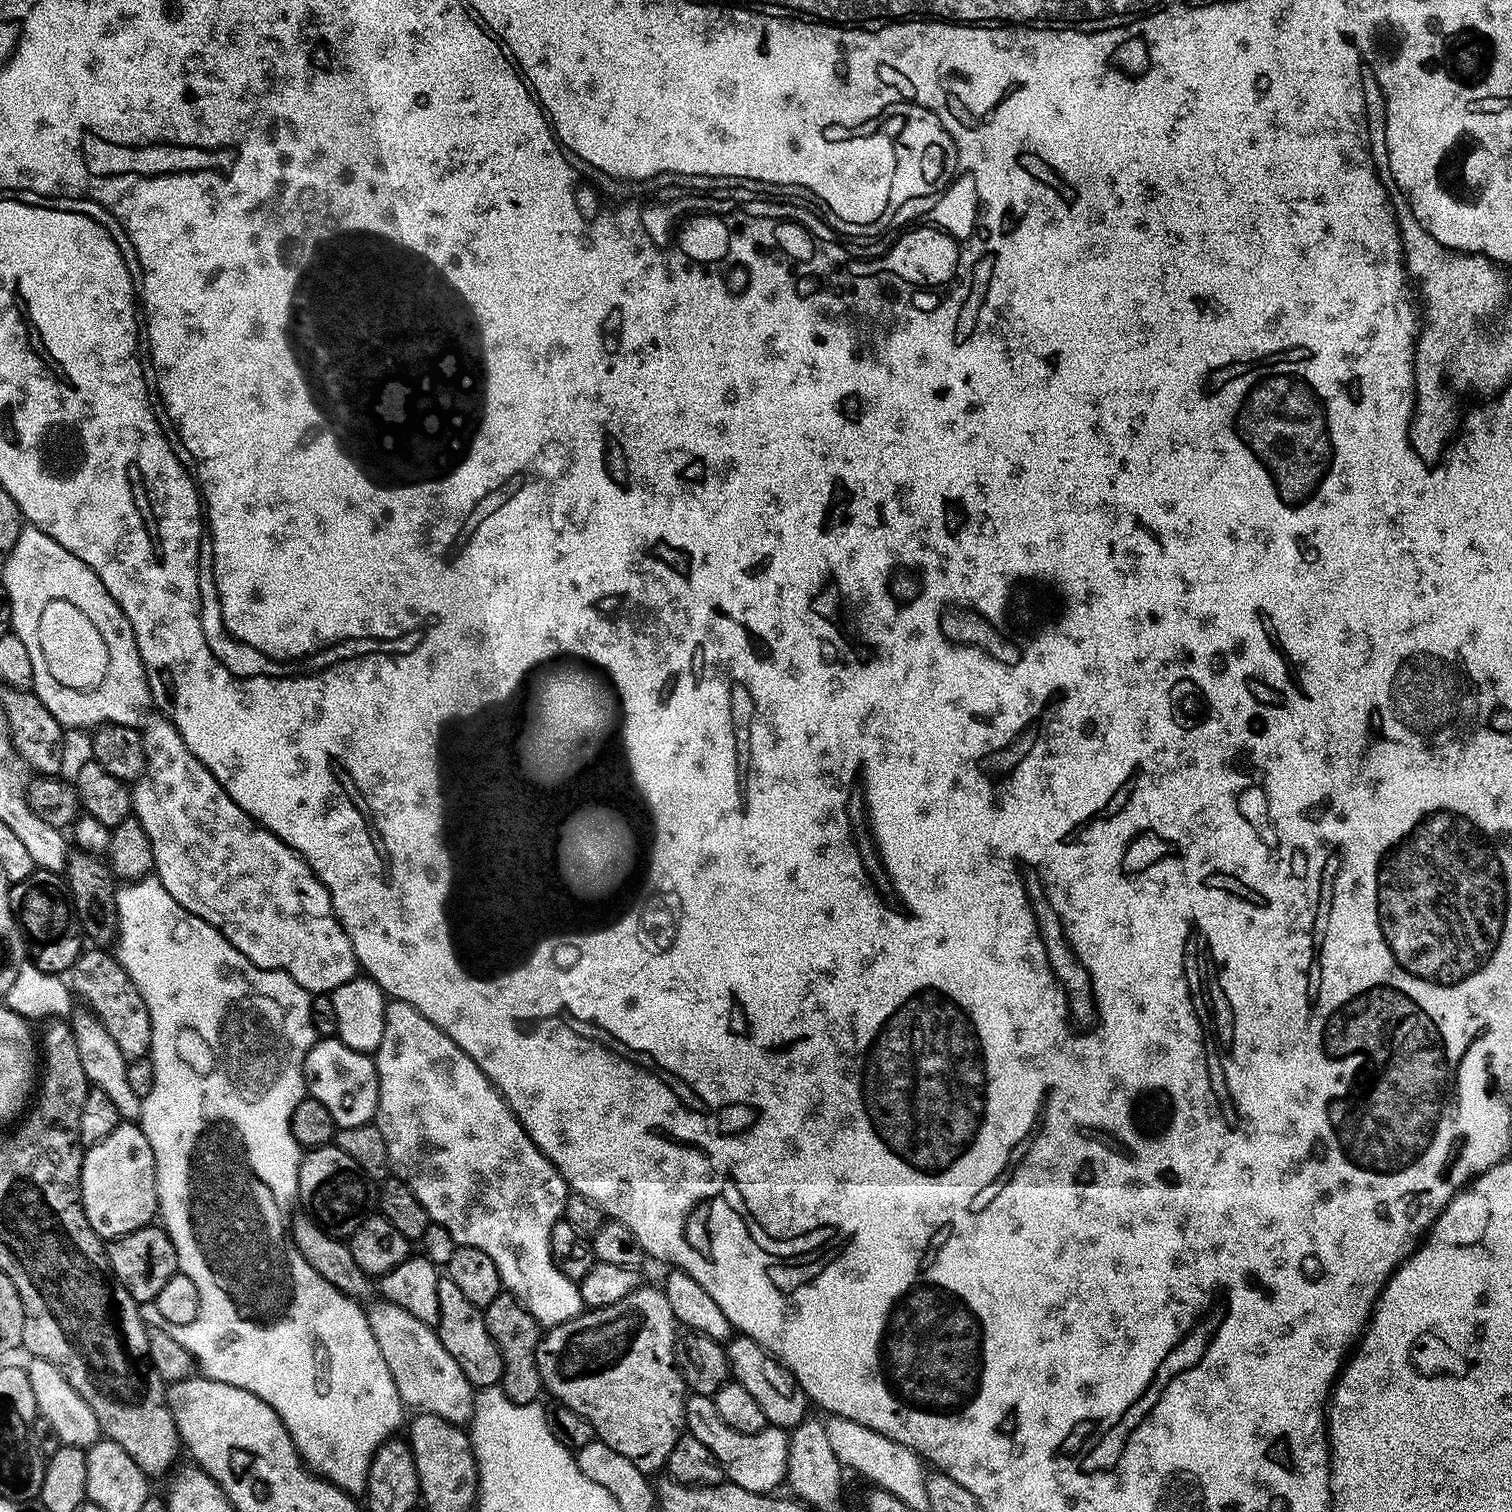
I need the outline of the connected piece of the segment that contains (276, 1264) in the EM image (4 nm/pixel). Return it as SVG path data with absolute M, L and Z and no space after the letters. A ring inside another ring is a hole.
M149 874L143 879L133 880L116 889L116 931L114 955L120 965L130 974L134 986L138 986L138 994L146 1002L146 1010L150 1010L150 1030L152 1031L152 1047L150 1059L153 1064L154 1082L150 1094L142 1097L141 1114L138 1123L146 1134L146 1142L150 1142L150 1150L154 1150L156 1163L156 1193L158 1194L159 1219L162 1227L174 1242L174 1250L178 1254L178 1269L198 1290L198 1314L194 1322L170 1324L155 1312L149 1311L148 1324L165 1328L174 1342L178 1342L193 1358L199 1371L209 1380L226 1382L230 1386L238 1386L242 1390L250 1390L262 1402L269 1404L280 1416L285 1430L292 1438L296 1451L300 1453L303 1463L311 1471L323 1479L336 1484L349 1494L363 1493L366 1488L366 1477L373 1456L389 1439L388 1427L392 1424L392 1411L398 1408L398 1397L394 1378L390 1378L390 1370L386 1366L386 1358L378 1350L378 1342L374 1342L374 1334L368 1325L368 1312L360 1309L361 1305L351 1296L343 1296L296 1248L291 1238L286 1216L280 1213L280 1204L272 1197L272 1188L264 1180L288 1180L288 1188L295 1190L298 1186L298 1170L302 1159L302 1149L292 1133L292 1115L294 1106L306 1099L304 1086L304 1063L306 1054L315 1046L318 1039L316 1027L312 1021L313 993L307 992L290 974L278 970L266 970L254 966L250 958L246 958L210 922L190 914L162 886L155 875Z

